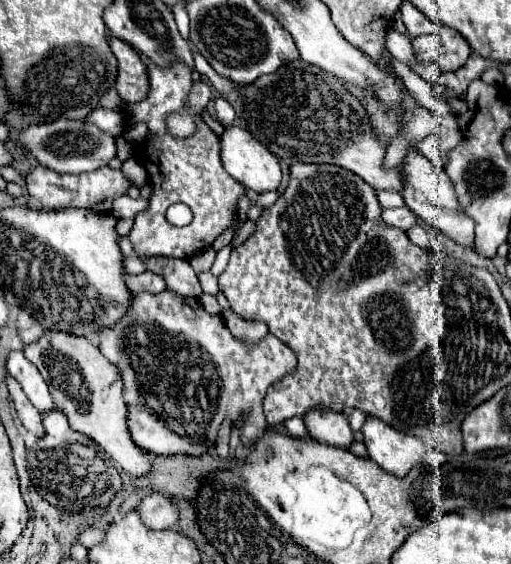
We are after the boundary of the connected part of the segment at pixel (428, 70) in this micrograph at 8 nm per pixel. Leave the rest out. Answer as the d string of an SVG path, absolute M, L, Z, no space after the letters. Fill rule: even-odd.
M441 26L437 34L411 38L411 46L419 60L419 66L415 66L413 72L431 84L435 84L441 74L461 68L471 54L469 44L461 34L447 26Z

